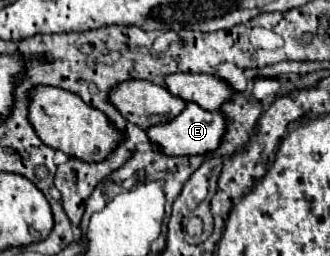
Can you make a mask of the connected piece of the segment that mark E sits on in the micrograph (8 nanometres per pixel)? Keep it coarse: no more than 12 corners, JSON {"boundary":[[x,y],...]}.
{"boundary":[[188,102],[176,118],[146,128],[162,154],[216,150],[220,112]]}

